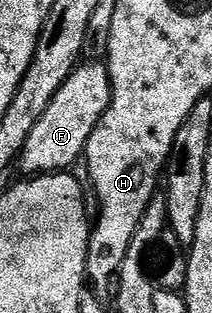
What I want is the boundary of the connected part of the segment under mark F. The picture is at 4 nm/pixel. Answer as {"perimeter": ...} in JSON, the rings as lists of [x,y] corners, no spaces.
{"perimeter":[[[87,60],[76,66],[69,80],[57,88],[57,96],[53,96],[33,132],[29,132],[29,140],[25,140],[25,148],[17,159],[18,168],[27,176],[70,171],[74,162],[86,155],[89,136],[93,136],[93,128],[97,128],[110,103],[111,77],[106,65],[99,60]]]}

